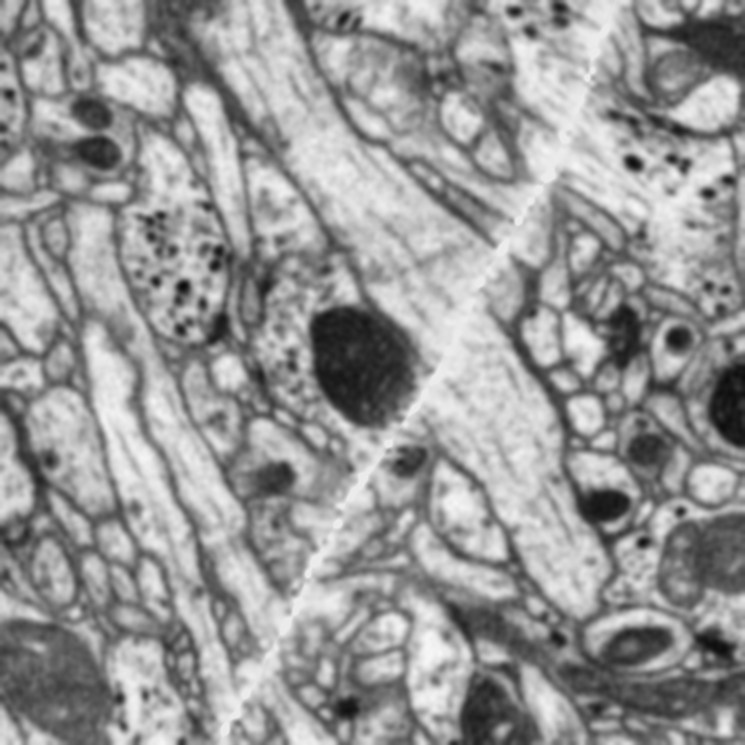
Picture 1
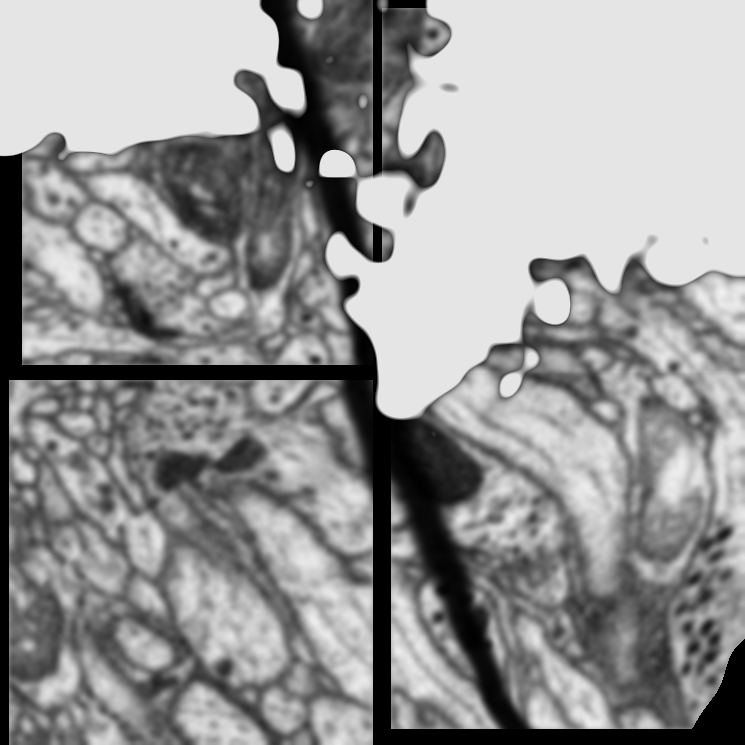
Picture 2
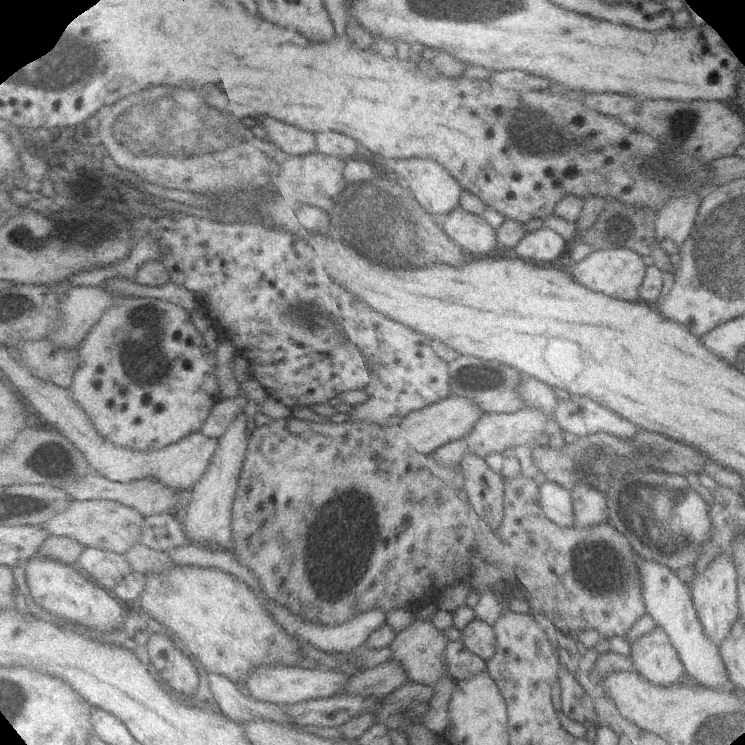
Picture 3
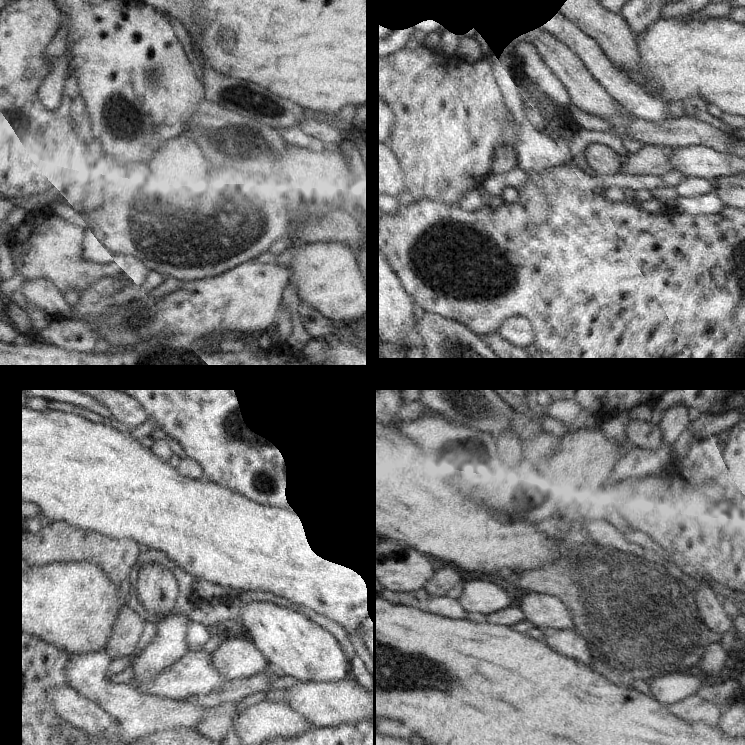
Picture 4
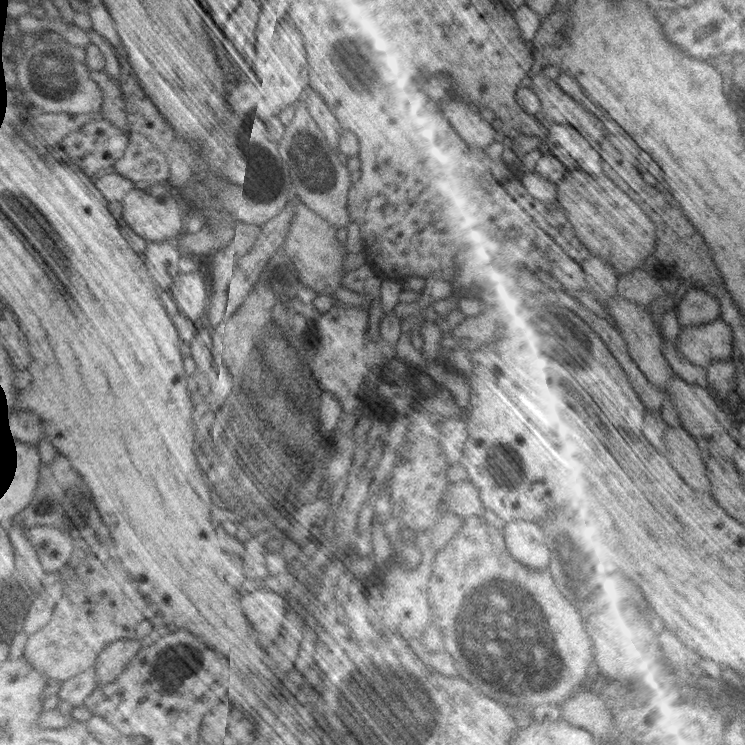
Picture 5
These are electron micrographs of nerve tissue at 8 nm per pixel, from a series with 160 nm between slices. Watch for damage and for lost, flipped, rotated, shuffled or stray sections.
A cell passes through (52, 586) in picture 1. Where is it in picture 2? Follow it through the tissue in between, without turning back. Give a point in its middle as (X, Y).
(137, 640)

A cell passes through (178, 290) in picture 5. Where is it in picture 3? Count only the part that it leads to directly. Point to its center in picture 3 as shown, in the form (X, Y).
(543, 245)

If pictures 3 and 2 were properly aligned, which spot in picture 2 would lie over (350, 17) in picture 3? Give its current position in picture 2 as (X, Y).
(744, 315)

